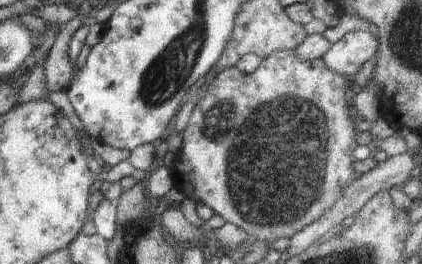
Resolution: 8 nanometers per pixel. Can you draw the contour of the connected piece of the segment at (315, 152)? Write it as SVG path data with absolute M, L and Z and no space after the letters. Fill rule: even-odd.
M295 49L279 50L279 52L269 54L267 58L261 58L261 64L255 72L243 74L236 66L227 68L219 72L205 92L205 96L196 102L191 114L191 120L185 130L183 130L183 145L177 152L177 158L173 160L173 166L169 168L172 184L182 192L186 198L195 200L197 203L205 204L225 220L225 223L232 223L247 235L253 236L255 242L269 243L281 238L291 238L304 230L312 223L319 221L319 218L333 207L337 200L341 199L344 191L358 180L358 176L353 170L356 162L353 158L353 150L359 145L356 142L359 132L355 130L355 119L352 108L348 106L345 99L345 90L351 81L341 74L335 74L327 68L322 58L310 60L299 60Z

